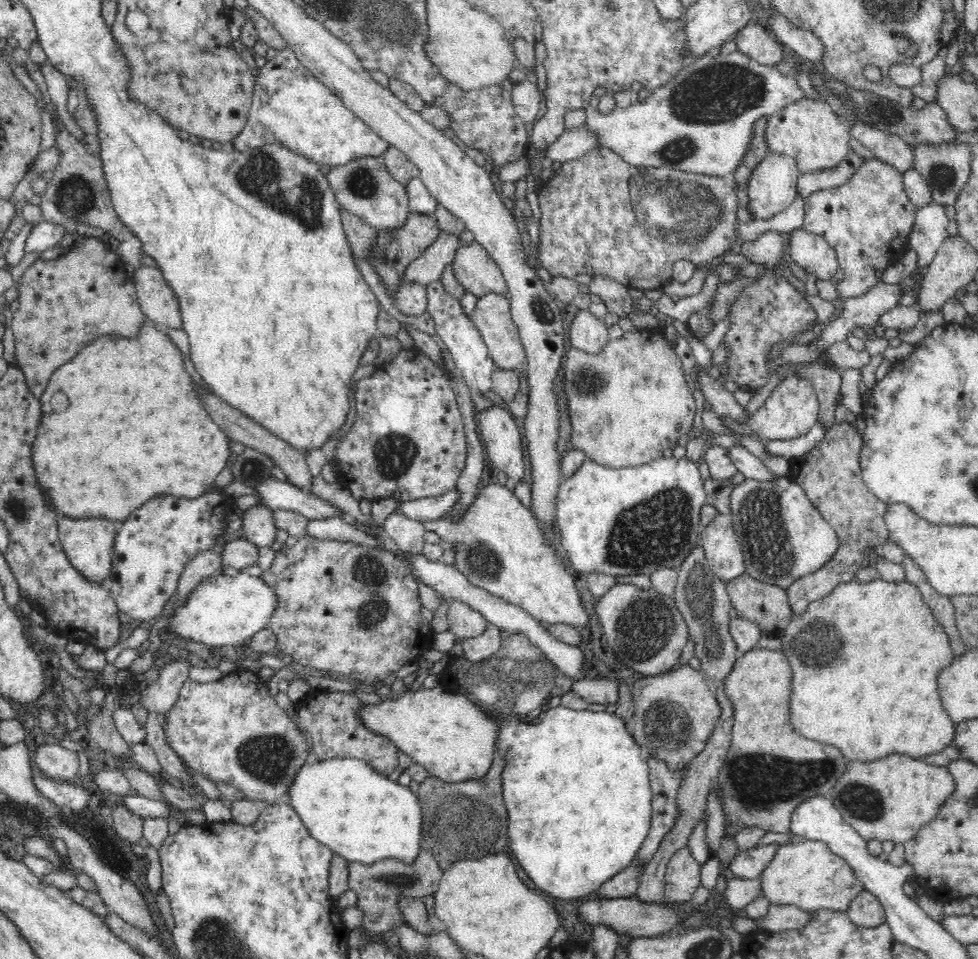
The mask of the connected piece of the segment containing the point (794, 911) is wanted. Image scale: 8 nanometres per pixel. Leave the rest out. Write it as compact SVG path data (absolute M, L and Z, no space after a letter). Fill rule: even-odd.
M772 904L764 918L754 920L762 930L776 932L801 930L812 920L809 911L793 905Z

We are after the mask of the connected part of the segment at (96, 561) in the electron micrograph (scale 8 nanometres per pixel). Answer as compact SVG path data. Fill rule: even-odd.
M61 515L57 518L57 522L58 537L64 553L68 556L70 565L87 582L102 585L102 582L110 576L119 524L104 518L98 518L98 520L68 520L67 516Z

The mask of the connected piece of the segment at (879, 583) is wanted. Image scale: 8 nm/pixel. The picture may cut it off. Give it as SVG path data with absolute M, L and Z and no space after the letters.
M879 578L866 583L852 580L840 583L828 596L812 602L804 612L792 615L792 620L785 624L783 631L779 632L779 651L788 660L788 667L792 671L791 692L788 696L788 723L792 728L809 740L832 744L840 750L848 760L861 762L875 761L880 757L892 753L900 753L916 759L923 759L928 754L935 754L952 744L952 736L955 731L955 722L941 706L940 700L936 700L936 682L932 682L932 676L938 676L946 666L952 662L953 650L949 643L948 635L939 625L937 618L932 614L932 609L922 601L920 591L907 580L902 582L886 582Z

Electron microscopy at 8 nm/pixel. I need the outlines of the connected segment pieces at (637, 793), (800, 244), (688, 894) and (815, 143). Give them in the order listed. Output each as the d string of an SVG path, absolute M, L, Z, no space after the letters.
M557 706L547 711L538 711L540 722L538 724L500 724L496 732L496 746L498 756L506 760L506 768L502 772L502 796L508 810L508 838L510 838L510 850L522 870L528 874L528 878L534 882L536 890L542 892L549 899L561 898L572 900L582 898L591 892L596 892L600 885L615 877L624 867L633 862L641 842L648 834L648 827L652 818L652 791L648 784L648 764L642 758L642 751L638 741L631 735L630 729L622 718L615 713L606 711L594 712L588 709L573 710Z
M803 228L793 230L789 235L788 257L807 274L812 272L818 279L830 280L839 267L833 248L821 236Z
M680 849L667 864L663 904L689 905L693 892L701 885L701 866L693 860L691 852Z
M808 97L779 109L767 117L765 142L768 152L790 156L800 173L813 173L838 166L850 152L851 132L847 124L835 116L832 109Z

